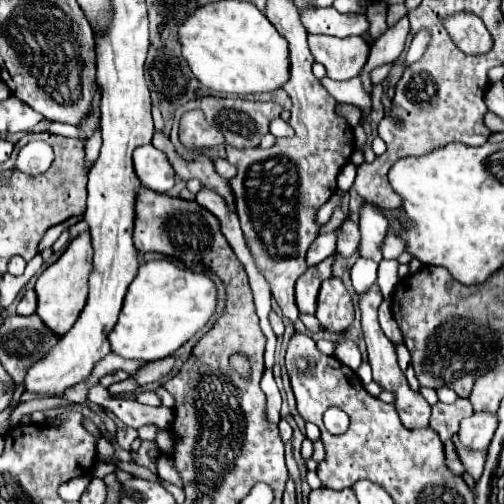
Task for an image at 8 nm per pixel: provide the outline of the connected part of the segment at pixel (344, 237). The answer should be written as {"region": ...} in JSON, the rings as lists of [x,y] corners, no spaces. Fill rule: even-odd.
{"region":[[[345,220],[337,228],[337,252],[341,256],[351,256],[359,246],[359,238],[359,226],[351,220]]]}

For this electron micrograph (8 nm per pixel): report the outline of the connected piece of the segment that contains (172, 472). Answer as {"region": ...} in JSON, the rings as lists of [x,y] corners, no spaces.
{"region":[[[159,456],[159,460],[157,460],[157,474],[163,478],[163,480],[167,480],[167,482],[171,482],[176,486],[182,488],[182,482],[179,474],[177,474],[177,470],[171,466],[171,460],[169,460],[169,456]]]}

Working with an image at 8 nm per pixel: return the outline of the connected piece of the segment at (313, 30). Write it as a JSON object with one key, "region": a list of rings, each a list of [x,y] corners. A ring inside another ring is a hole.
{"region":[[[307,8],[301,12],[301,24],[307,34],[329,34],[337,38],[361,36],[369,30],[365,14],[341,14],[335,8]]]}

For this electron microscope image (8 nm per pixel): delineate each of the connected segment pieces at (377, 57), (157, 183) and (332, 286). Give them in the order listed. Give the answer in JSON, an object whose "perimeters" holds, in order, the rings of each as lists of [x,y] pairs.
{"perimeters":[[[[403,16],[397,22],[397,26],[389,28],[383,36],[375,40],[375,44],[370,48],[369,60],[359,75],[367,94],[371,94],[372,91],[370,72],[378,66],[394,62],[399,57],[405,48],[407,34],[409,34],[409,20],[407,16]]],[[[153,144],[139,146],[133,152],[133,164],[145,188],[155,192],[169,192],[173,188],[175,170],[167,160],[167,156],[161,150],[157,150]]],[[[331,276],[321,284],[315,316],[329,332],[341,334],[349,328],[353,322],[353,300],[341,278]]]]}

